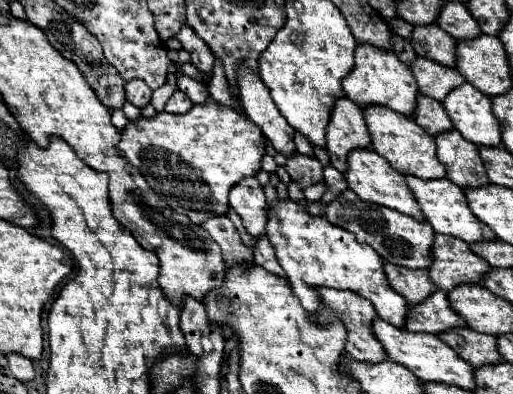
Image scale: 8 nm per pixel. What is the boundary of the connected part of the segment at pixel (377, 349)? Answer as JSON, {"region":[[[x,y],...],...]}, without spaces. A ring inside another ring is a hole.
{"region":[[[321,287],[319,295],[327,303],[327,307],[339,315],[341,323],[347,329],[345,347],[349,351],[349,357],[369,363],[387,359],[381,343],[377,343],[371,331],[371,321],[377,317],[371,301],[365,301],[365,297],[357,297],[357,293],[337,291],[329,287]]]}

